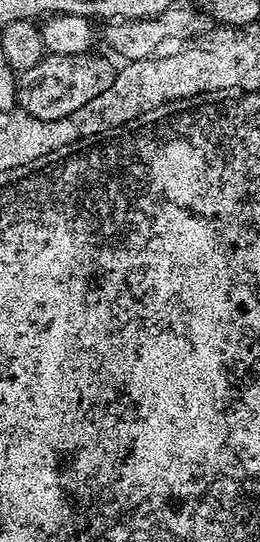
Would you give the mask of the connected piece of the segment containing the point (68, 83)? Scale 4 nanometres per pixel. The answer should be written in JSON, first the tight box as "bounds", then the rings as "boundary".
{"bounds":[16,52,118,120],"boundary":[[[92,52],[82,54],[45,54],[38,66],[19,73],[16,99],[19,107],[35,120],[66,120],[73,116],[86,102],[98,98],[98,94],[110,90],[118,68],[104,56]]]}

